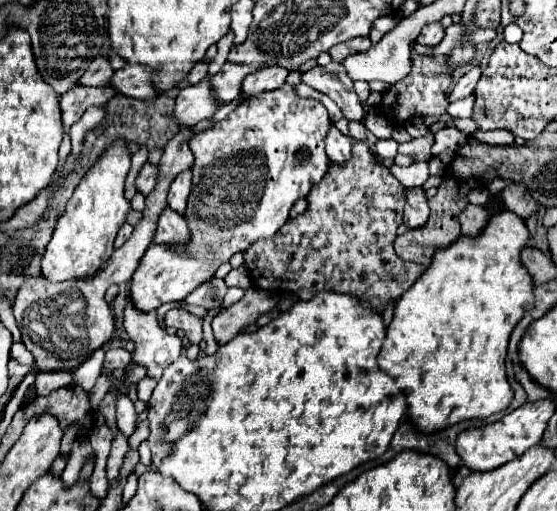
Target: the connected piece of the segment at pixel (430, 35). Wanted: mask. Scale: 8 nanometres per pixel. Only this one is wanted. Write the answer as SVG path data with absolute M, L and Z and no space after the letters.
M427 23L427 25L421 29L421 33L419 33L419 37L417 37L417 43L427 45L427 47L435 47L435 45L441 43L443 37L445 37L445 29L441 27L441 23Z

